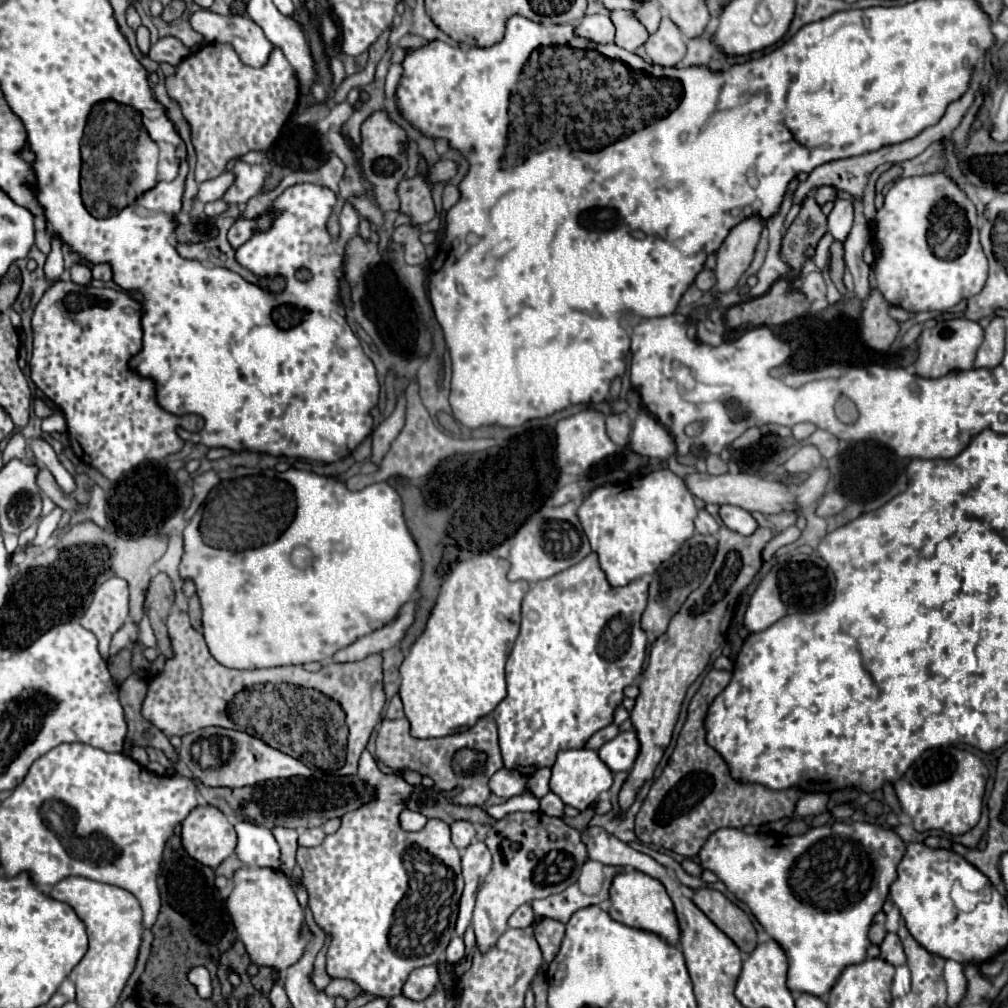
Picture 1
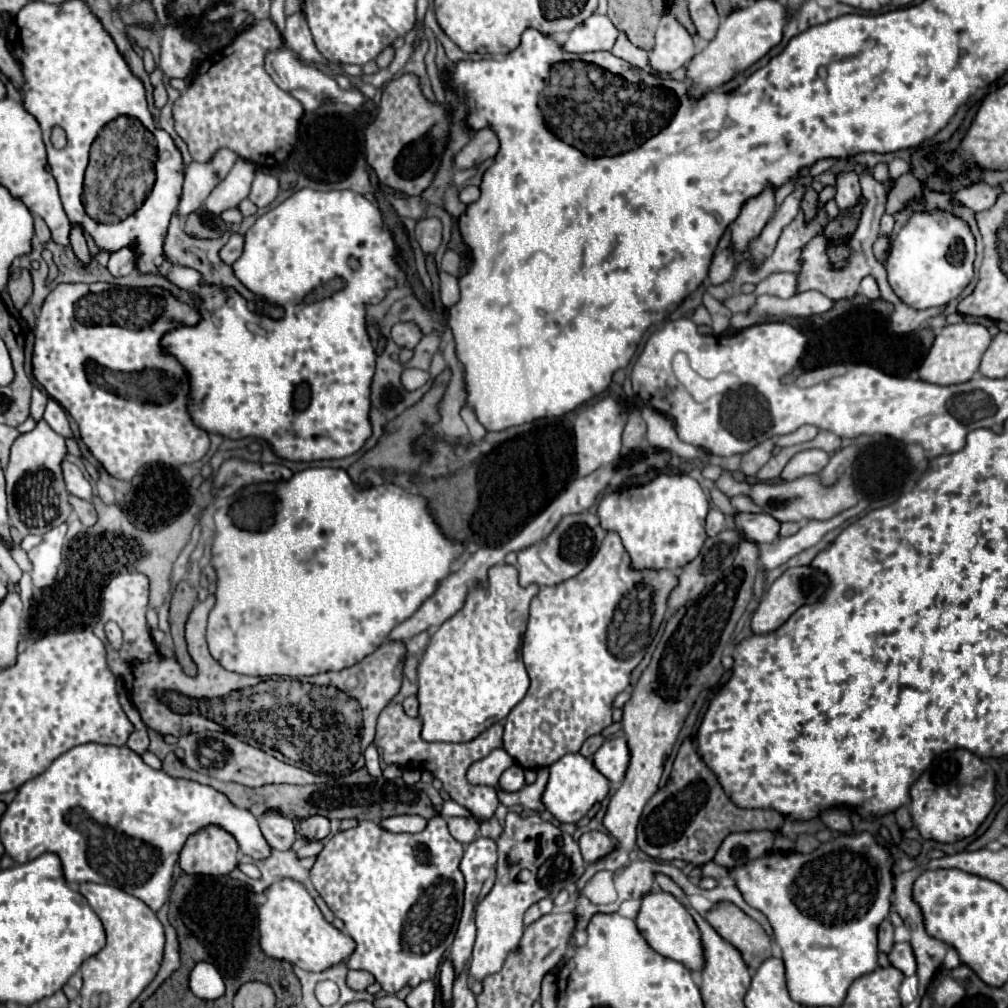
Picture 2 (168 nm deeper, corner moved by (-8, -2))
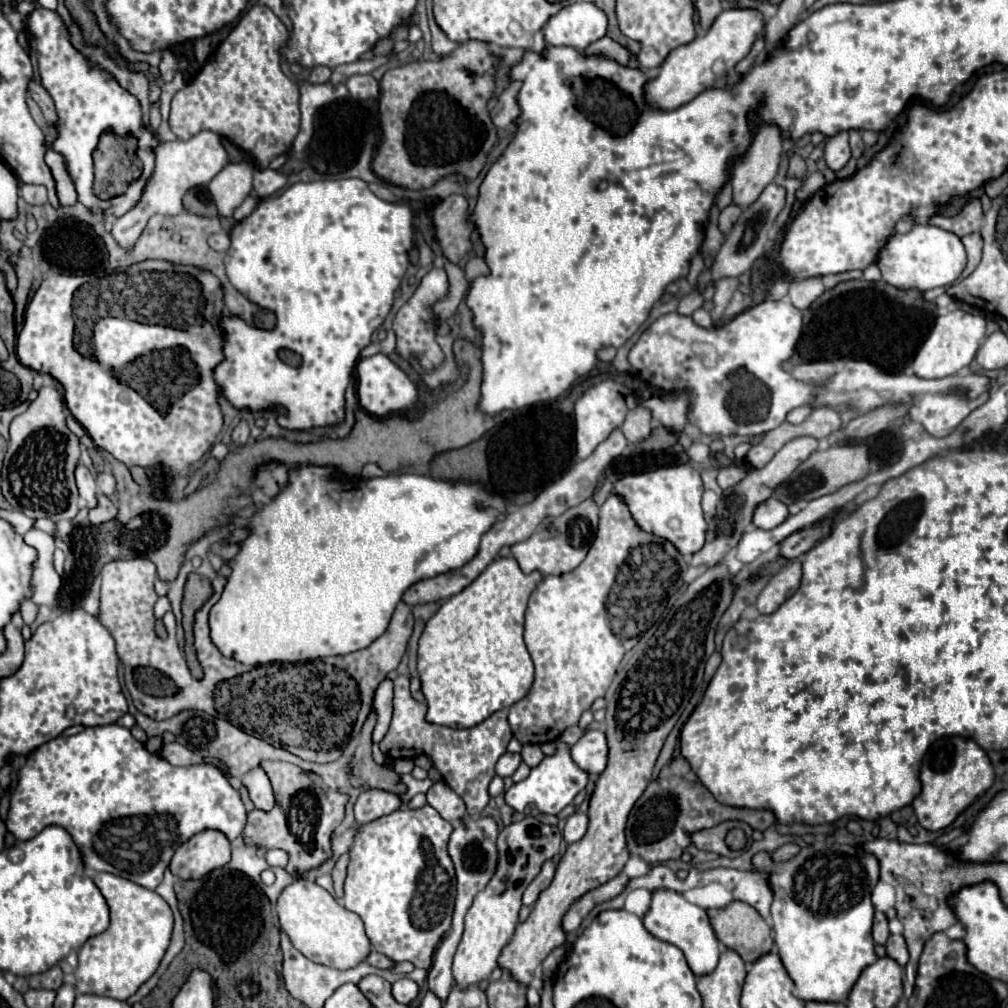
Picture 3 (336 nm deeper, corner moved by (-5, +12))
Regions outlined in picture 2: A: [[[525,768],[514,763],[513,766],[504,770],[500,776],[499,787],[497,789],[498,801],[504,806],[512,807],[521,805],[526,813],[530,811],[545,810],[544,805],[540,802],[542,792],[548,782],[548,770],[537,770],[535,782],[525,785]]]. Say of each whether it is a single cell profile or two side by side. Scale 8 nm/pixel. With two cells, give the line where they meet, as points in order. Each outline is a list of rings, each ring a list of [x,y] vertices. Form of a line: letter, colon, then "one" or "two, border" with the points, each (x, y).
A: two, border (525, 785), (516, 791), (506, 791), (498, 787)

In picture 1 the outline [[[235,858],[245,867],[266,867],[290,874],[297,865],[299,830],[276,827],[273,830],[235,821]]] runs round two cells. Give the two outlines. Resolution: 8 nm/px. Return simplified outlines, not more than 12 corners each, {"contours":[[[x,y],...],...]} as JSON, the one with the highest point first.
{"contours":[[[235,821],[235,858],[245,867],[281,870],[268,828]],[[273,828],[280,845],[281,871],[290,874],[297,865],[299,830]]]}

